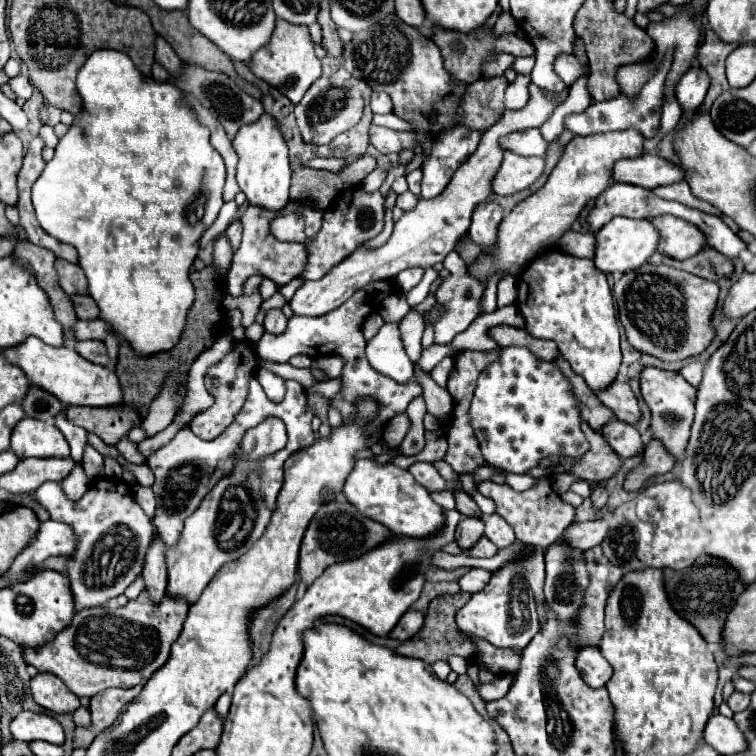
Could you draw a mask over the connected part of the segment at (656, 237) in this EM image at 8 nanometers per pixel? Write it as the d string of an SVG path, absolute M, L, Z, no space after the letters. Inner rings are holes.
M618 216L612 222L608 222L604 228L598 230L596 236L596 254L594 254L594 264L598 270L604 274L608 272L626 272L626 270L636 270L644 262L650 260L650 256L656 252L660 242L660 232L654 228L652 222L646 218L626 218Z

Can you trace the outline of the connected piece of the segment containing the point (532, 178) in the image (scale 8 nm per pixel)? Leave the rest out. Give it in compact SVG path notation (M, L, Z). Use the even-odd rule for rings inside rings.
M506 152L502 166L492 182L494 194L512 196L530 188L544 172L544 158L524 158L514 152Z

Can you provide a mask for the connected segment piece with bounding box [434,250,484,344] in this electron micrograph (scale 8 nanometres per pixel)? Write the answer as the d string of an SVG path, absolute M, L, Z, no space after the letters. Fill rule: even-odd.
M452 250L446 256L444 268L452 276L448 280L440 282L436 298L438 298L438 302L448 302L448 306L452 306L452 310L448 310L448 314L444 314L444 318L440 318L440 322L436 324L434 344L446 344L458 332L468 328L468 324L480 314L478 302L484 292L484 286L480 286L472 276L468 276L466 264L456 250Z

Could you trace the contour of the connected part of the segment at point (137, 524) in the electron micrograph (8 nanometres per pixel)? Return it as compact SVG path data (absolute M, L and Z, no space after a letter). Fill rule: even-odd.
M100 478L94 482L80 500L66 498L61 484L44 482L38 490L30 492L40 506L50 512L52 520L64 522L76 532L76 554L68 564L68 578L74 592L76 608L102 606L106 600L120 596L126 586L142 572L148 542L152 542L152 520L134 502L126 482L118 478Z

